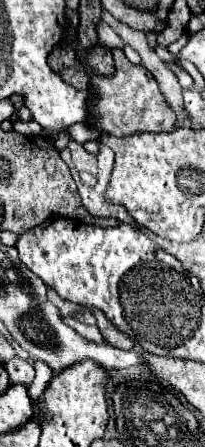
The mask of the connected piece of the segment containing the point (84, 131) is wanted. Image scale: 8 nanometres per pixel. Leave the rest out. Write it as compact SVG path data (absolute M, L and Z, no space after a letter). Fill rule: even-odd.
M86 122L70 126L70 128L68 128L68 132L70 132L70 134L72 134L72 138L80 144L84 144L85 142L88 142L88 140L98 140L98 138L100 138L100 132L98 132L96 128L88 126Z

